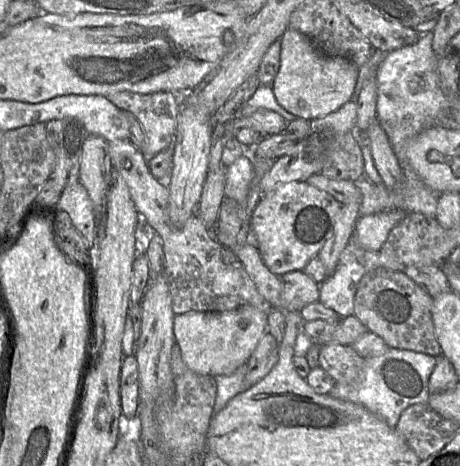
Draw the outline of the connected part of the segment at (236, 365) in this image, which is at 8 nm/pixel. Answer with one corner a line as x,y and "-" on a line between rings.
251,305
223,312
191,310
174,317
174,336
183,361
195,373
230,375
244,366
268,329
268,314

